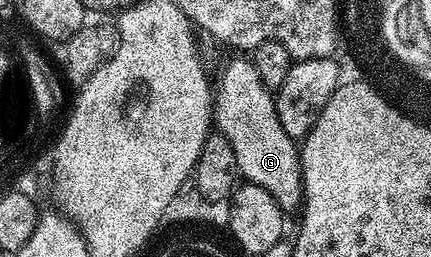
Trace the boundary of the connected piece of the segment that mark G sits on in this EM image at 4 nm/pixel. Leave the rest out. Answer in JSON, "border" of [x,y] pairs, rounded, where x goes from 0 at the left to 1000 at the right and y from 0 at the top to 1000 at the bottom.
{"border":[[[585,230],[524,241],[508,327],[494,342],[494,482],[501,510],[536,553],[552,673],[575,712],[610,724],[664,833],[687,829],[703,794],[698,599],[666,506],[657,506],[636,362],[601,319]]]}

